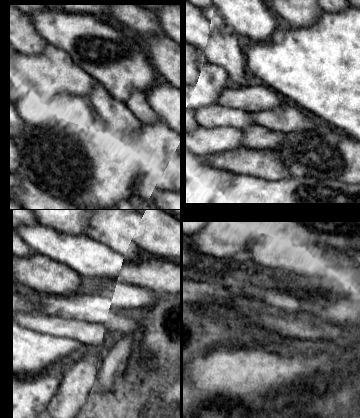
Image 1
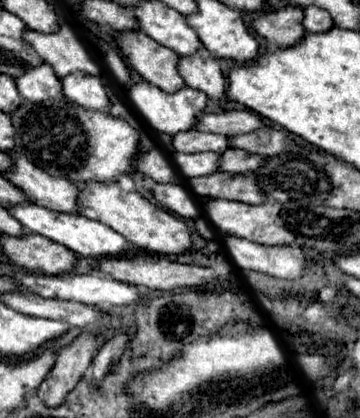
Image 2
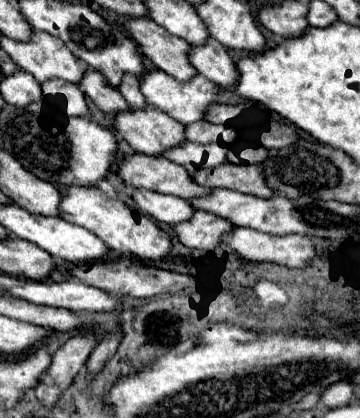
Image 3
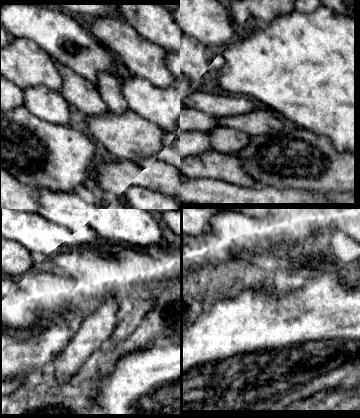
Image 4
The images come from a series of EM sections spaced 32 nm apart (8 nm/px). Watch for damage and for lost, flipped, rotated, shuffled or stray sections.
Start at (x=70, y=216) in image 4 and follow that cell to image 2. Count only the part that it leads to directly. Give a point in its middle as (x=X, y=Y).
(x=148, y=227)

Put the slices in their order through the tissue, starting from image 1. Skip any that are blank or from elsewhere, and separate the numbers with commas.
1, 2, 3, 4

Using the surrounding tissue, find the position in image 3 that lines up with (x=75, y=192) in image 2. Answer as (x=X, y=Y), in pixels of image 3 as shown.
(x=63, y=198)

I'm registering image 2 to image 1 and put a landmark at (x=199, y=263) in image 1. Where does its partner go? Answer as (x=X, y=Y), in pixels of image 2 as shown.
(x=205, y=248)

